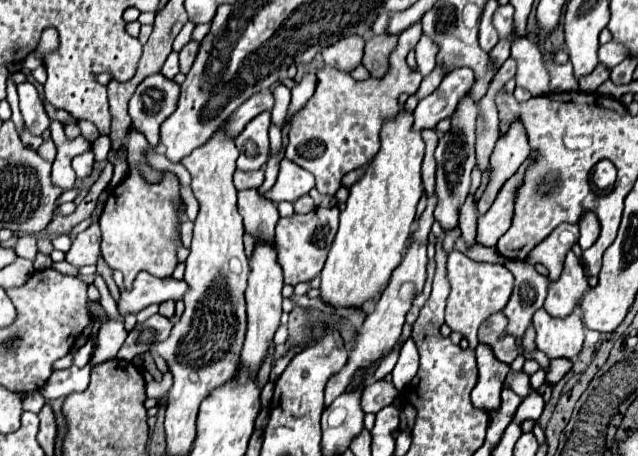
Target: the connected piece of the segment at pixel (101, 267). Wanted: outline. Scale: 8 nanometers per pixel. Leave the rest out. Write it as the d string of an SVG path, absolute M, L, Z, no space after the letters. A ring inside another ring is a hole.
M102 256L98 258L98 262L96 264L96 271L103 277L112 297L117 302L120 298L120 291L117 289L117 286L112 278L111 268L106 264Z

